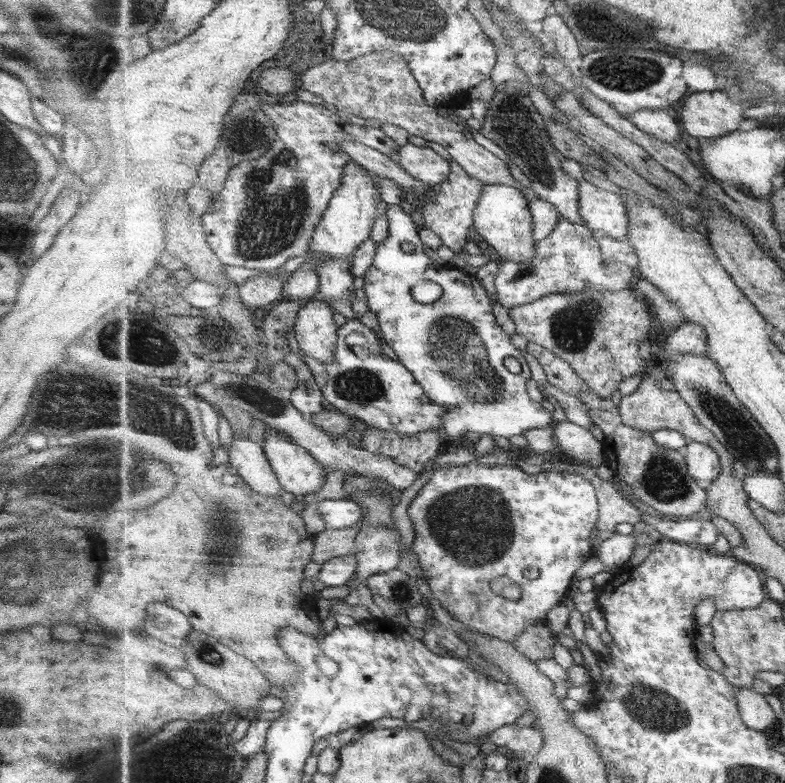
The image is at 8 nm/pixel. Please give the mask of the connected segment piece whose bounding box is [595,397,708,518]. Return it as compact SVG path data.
M609 397L601 398L606 401L608 409L595 410L595 422L603 430L603 441L608 453L606 465L613 470L614 476L631 487L633 496L661 514L674 515L678 518L692 516L703 510L707 504L708 489L701 487L699 481L690 474L685 452L659 445L651 435L651 431L625 425L620 405L611 403Z

